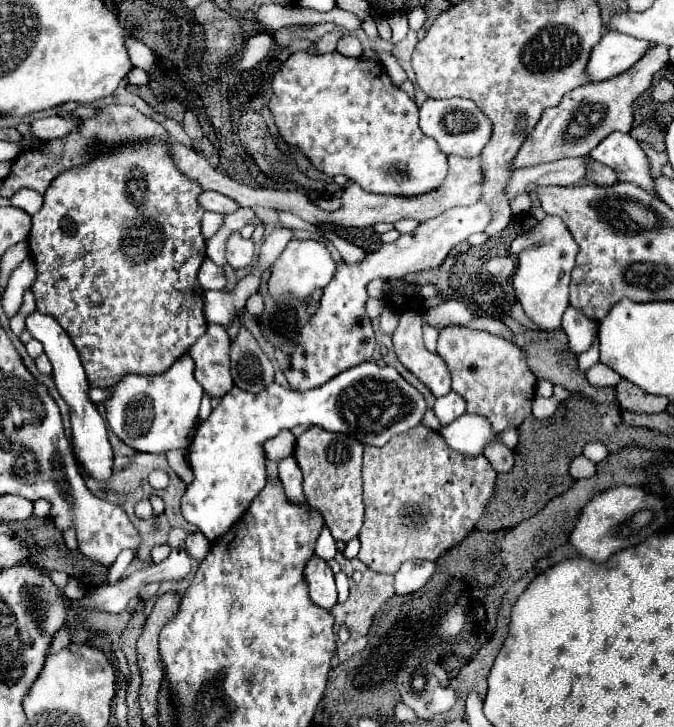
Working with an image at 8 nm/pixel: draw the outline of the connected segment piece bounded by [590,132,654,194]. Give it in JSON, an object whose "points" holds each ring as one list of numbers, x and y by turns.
{"points":[[612,132,612,134,608,134,608,136,590,152,590,156,592,156,594,160,610,166,612,170,616,170,618,180,622,180,622,182,634,182,634,184,644,186,644,190,650,190,650,192,654,194,654,190,652,190,652,184,654,184,654,182,652,182,652,172,650,172,648,160,646,160,640,144,638,144,632,136,622,134,622,132]]}

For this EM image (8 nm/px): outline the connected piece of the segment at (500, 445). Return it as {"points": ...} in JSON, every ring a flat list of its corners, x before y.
{"points":[[494,438,490,444,486,444,482,454,490,460,490,464,494,466,494,470,498,474,506,474,514,466,514,452,508,446,504,446,504,442,498,438]]}

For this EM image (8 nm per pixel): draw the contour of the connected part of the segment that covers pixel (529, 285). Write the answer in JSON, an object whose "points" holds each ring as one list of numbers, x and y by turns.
{"points":[[546,216,530,232,514,238,510,252,518,260,516,272,512,276,512,286,528,320,532,320,538,330,544,332,560,330,562,314,568,308,568,284,570,272,574,268,574,258,578,254,578,244,566,230,566,226,562,226,562,220,558,216]]}

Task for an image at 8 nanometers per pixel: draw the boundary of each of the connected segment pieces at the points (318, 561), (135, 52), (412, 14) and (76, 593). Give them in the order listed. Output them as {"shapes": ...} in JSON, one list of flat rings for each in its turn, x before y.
{"shapes":[[[312,556,304,566,304,578,310,590,310,600,320,608,330,610,336,604,336,584,330,566,322,562,322,558]],[[130,40,128,42,128,54,130,54,130,60,136,68,146,70,148,74,152,74,156,70,154,52,142,40]],[[414,8,414,10,410,10,406,13,409,27,412,30,420,30,422,26,424,26,424,22,426,22,426,12,422,10,422,8]],[[70,578,68,586,64,588,64,596,70,598,70,600,80,600,84,596,84,590,82,590,82,586,80,586,80,582,76,578]]]}

